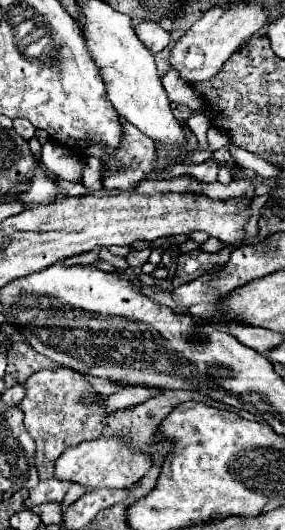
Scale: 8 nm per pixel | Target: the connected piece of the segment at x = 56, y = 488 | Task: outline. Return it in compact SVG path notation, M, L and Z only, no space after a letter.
M58 367L58 369L44 369L38 371L36 375L30 375L30 379L24 383L26 395L22 403L18 405L20 411L24 413L24 427L30 433L30 437L36 441L36 467L40 473L40 485L30 491L30 497L24 501L24 507L36 507L46 501L62 503L64 495L70 489L70 481L60 481L54 477L54 461L62 455L64 449L76 447L88 439L98 439L106 415L104 407L100 403L86 405L80 401L80 397L96 395L96 391L86 383L84 375L78 371L72 371L68 367Z

